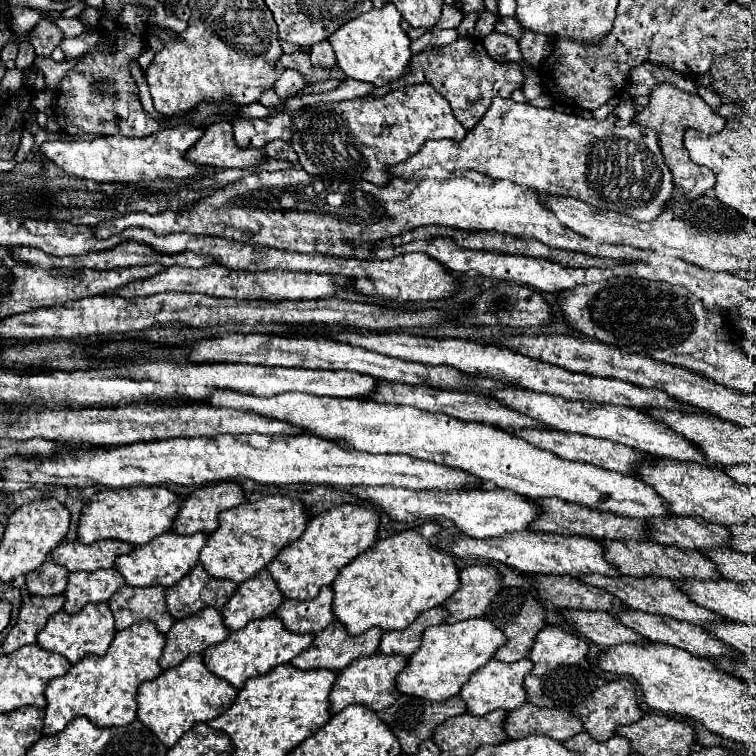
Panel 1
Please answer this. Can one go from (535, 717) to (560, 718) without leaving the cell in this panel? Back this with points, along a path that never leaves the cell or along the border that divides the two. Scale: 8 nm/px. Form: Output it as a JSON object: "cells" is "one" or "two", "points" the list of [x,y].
{"cells":"one","points":[[547,722]]}

